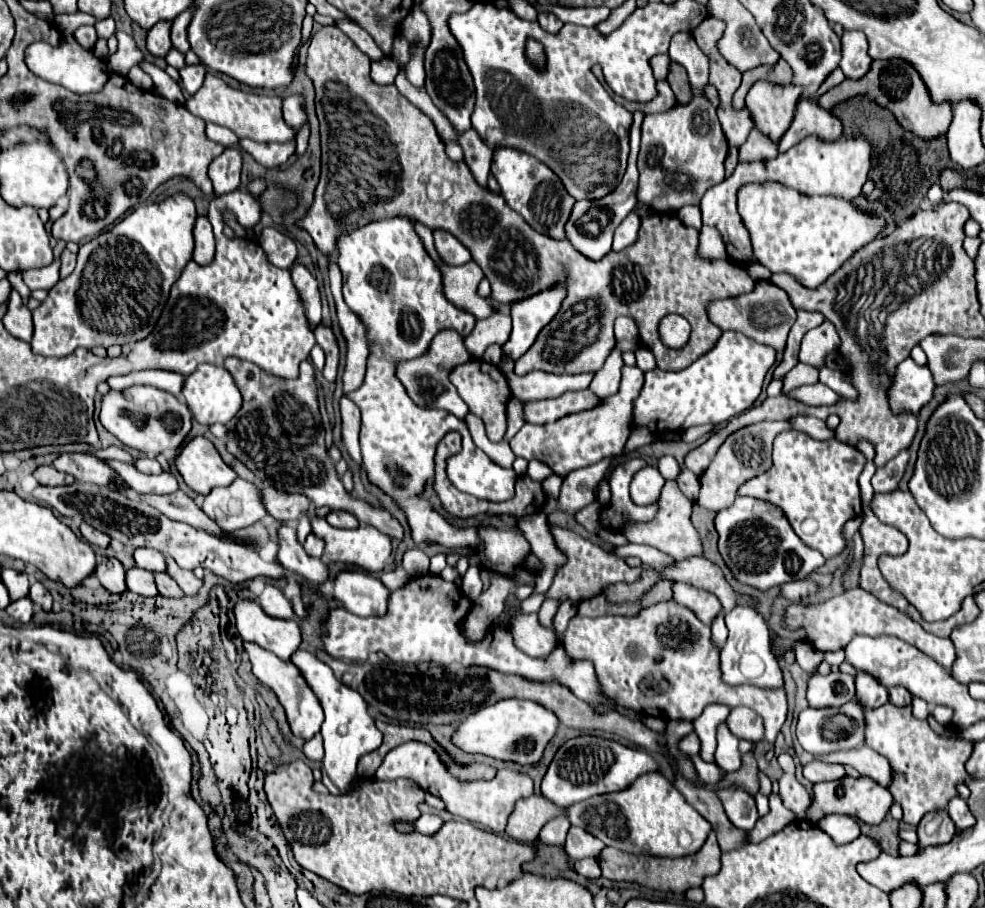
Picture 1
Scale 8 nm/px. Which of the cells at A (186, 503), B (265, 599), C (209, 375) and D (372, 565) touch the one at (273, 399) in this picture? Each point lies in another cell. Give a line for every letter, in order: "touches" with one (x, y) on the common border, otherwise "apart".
A: apart
B: apart
C: touches (238, 390)
D: touches (379, 531)

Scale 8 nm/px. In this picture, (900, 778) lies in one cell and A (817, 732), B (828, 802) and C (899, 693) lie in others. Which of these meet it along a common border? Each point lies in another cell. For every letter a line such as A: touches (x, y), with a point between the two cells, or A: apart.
A: touches (864, 727)
B: touches (890, 793)
C: touches (898, 706)

